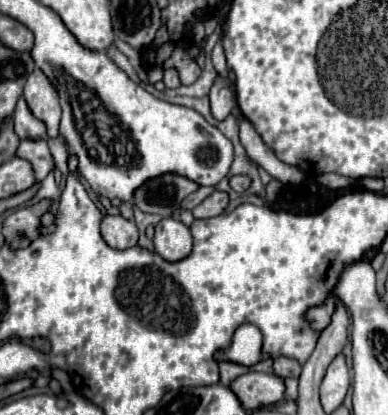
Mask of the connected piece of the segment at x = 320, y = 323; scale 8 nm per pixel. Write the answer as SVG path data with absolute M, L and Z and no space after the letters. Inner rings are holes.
M328 296L328 300L322 306L316 306L316 308L312 308L308 312L308 320L312 320L316 330L324 330L328 326L328 322L330 322L332 312L334 312L334 298Z

